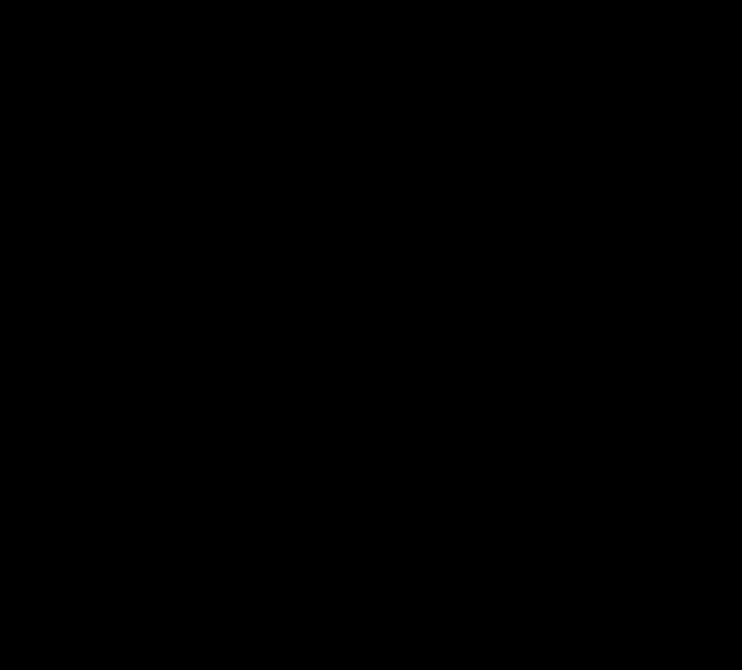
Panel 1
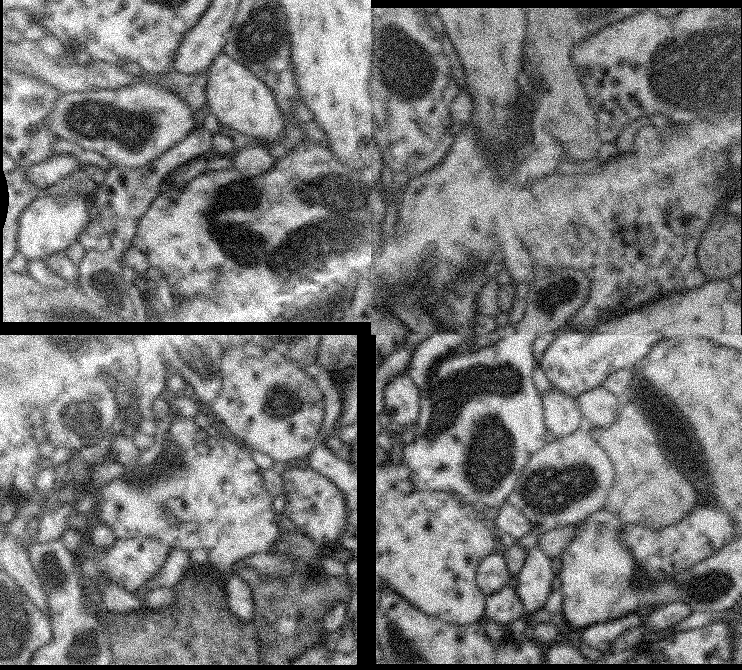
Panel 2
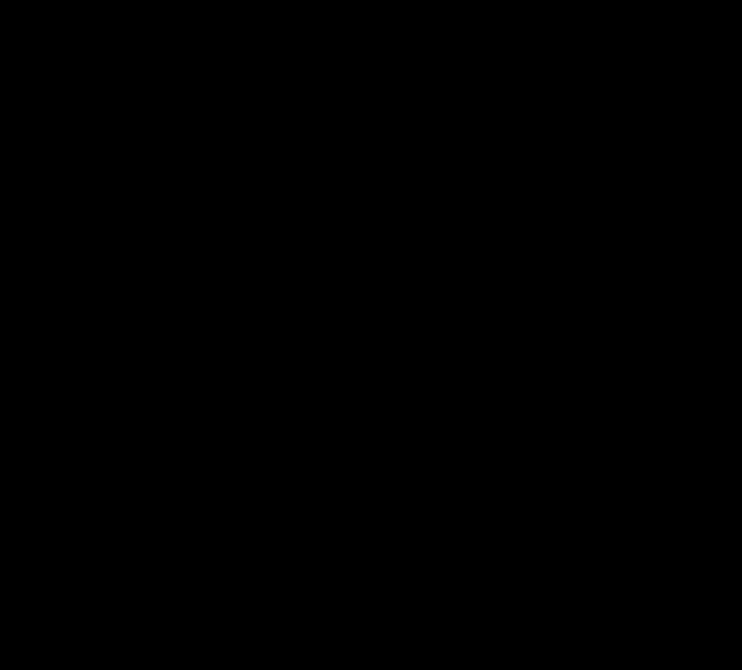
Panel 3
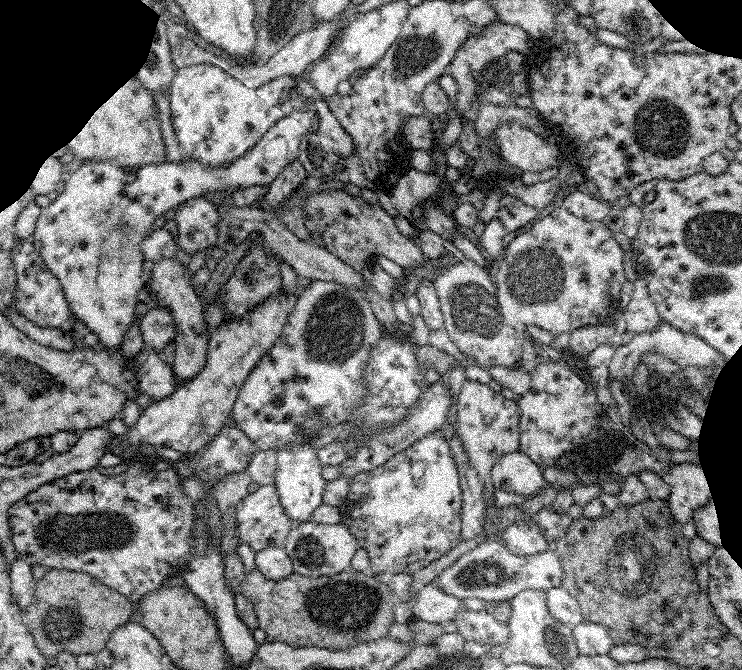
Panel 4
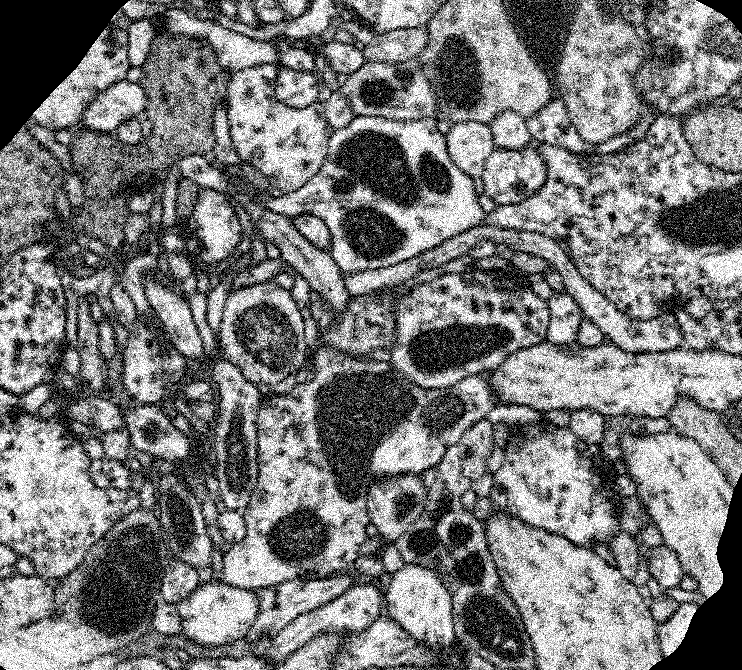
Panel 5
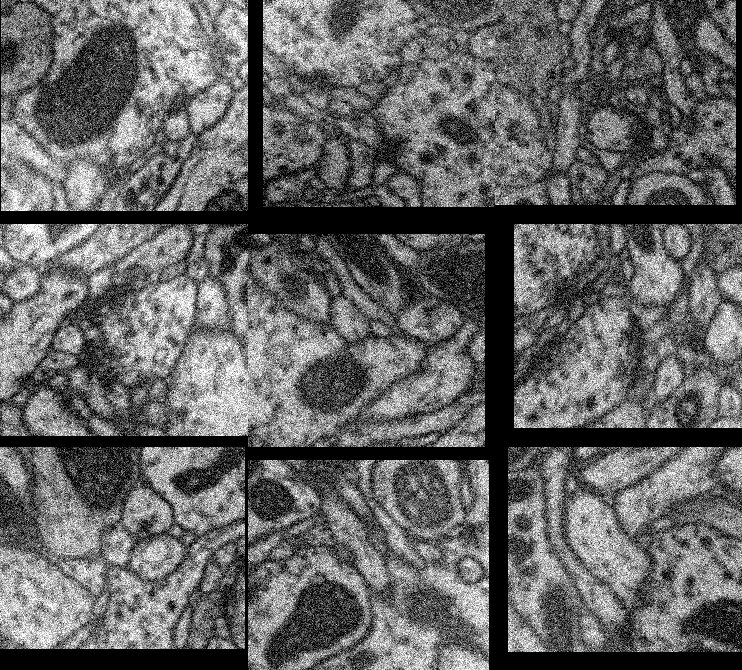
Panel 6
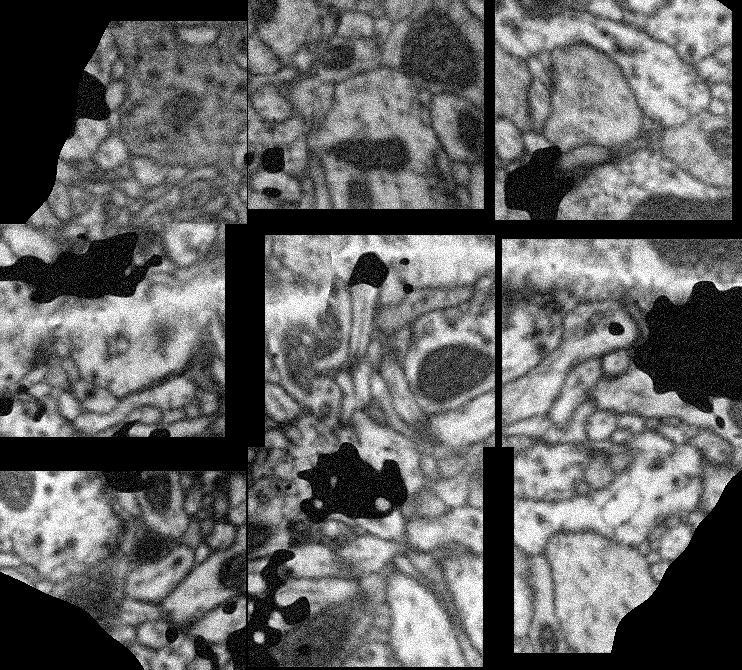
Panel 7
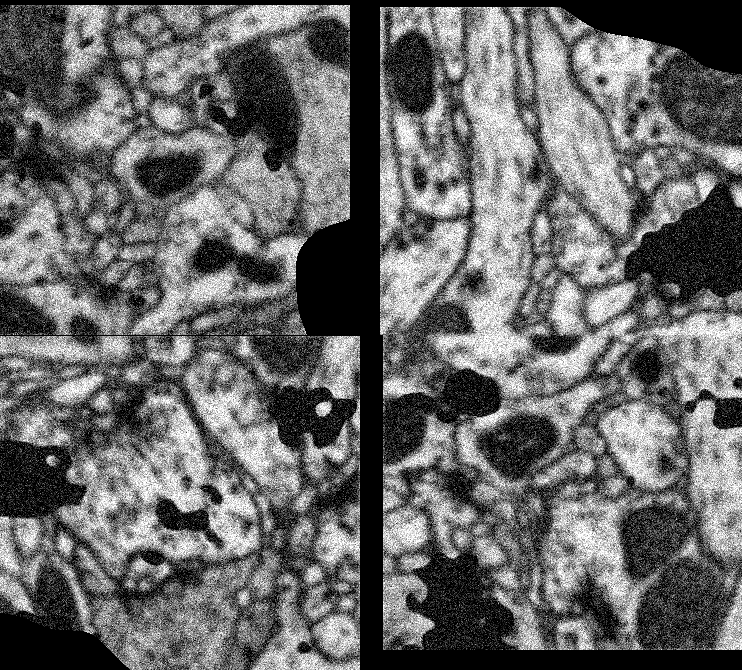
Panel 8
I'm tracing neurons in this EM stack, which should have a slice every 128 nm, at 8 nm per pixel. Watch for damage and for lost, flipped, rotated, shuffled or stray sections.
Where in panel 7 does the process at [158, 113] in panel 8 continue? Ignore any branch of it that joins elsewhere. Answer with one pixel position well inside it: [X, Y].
[461, 127]

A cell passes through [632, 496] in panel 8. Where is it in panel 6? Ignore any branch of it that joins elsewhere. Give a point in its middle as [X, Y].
[288, 388]

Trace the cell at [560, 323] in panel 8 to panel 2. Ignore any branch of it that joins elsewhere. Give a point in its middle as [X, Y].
[521, 263]

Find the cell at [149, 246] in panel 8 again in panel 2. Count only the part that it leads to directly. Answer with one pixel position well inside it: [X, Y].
[505, 607]

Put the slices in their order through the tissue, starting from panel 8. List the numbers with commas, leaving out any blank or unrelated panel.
8, 2, 5, 6, 7, 4

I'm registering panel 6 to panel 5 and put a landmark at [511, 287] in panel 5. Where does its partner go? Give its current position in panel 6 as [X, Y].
[236, 602]

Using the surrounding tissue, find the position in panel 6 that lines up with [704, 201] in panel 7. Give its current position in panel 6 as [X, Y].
[70, 80]

